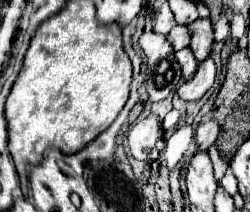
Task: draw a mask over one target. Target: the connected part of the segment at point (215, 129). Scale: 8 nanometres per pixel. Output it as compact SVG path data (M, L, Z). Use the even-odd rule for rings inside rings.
M210 119L206 123L200 123L198 129L196 129L196 147L198 147L198 151L208 151L214 145L218 133L220 133L220 127L218 127L218 123L214 123L214 119Z

